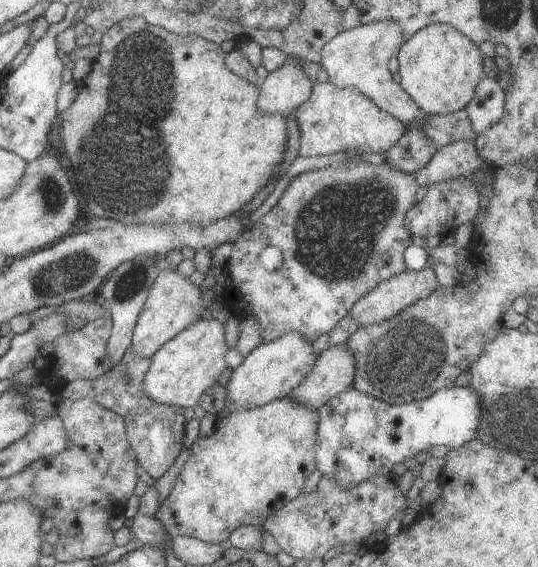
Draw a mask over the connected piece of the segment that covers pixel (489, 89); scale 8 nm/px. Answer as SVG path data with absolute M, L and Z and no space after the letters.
M485 76L478 84L473 99L467 104L471 125L478 133L486 132L504 114L505 90L498 80Z

